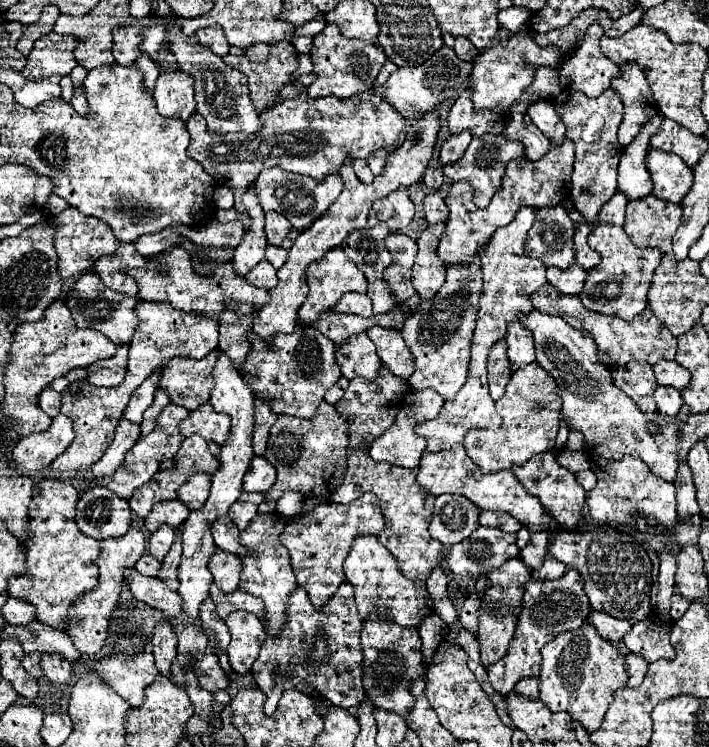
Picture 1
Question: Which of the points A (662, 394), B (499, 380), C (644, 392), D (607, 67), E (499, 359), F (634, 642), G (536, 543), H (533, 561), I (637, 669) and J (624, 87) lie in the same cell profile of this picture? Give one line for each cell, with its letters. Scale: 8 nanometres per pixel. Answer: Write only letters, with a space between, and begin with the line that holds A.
A
B E
C
D
F
G H
I
J

